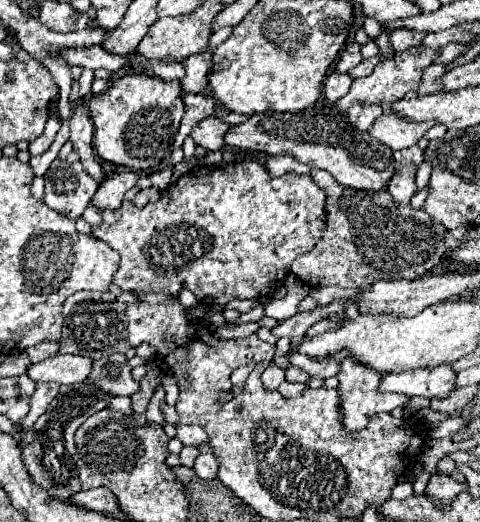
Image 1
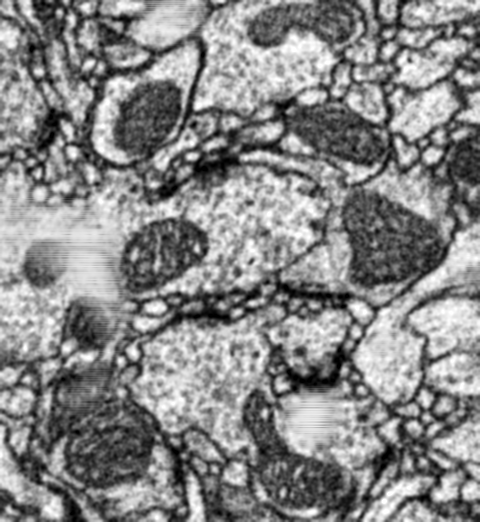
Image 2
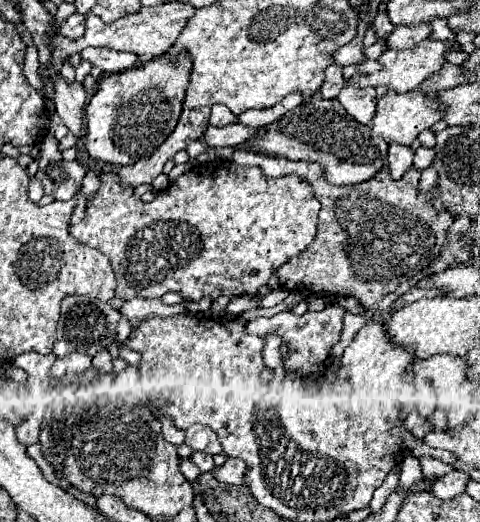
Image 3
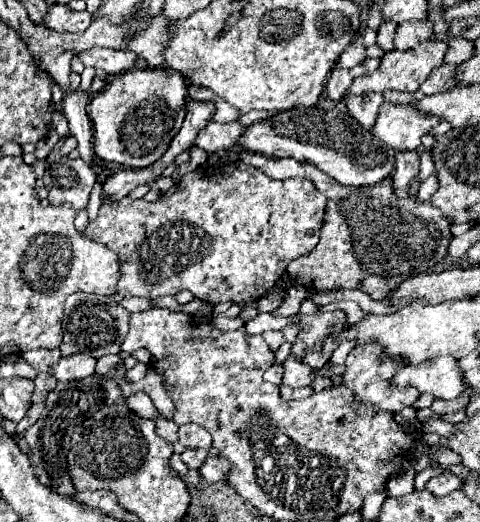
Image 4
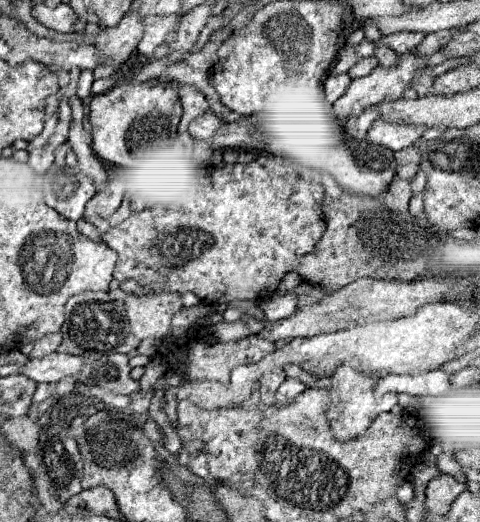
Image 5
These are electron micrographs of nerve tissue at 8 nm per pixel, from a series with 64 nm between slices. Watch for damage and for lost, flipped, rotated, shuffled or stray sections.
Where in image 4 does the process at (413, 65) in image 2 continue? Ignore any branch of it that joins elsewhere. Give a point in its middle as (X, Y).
(400, 71)

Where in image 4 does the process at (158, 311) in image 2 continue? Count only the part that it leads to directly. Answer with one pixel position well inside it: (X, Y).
(132, 304)

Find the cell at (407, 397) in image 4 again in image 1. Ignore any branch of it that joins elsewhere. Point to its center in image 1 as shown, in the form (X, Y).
(361, 397)

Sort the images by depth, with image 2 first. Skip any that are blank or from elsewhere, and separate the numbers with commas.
2, 3, 4, 1, 5

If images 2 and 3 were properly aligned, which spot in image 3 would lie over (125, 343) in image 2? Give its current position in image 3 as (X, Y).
(119, 343)

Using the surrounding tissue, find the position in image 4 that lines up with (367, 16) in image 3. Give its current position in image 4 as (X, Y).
(373, 16)

